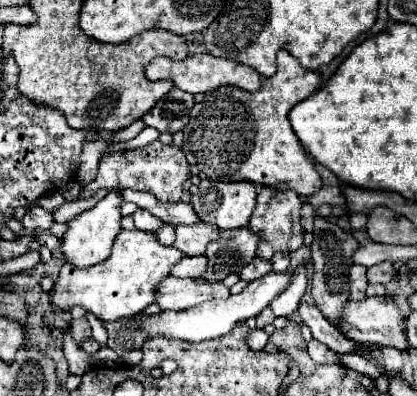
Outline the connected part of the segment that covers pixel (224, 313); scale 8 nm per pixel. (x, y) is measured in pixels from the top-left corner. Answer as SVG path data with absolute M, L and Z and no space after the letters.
M268 273L262 279L248 283L248 287L242 293L230 295L228 299L210 299L202 303L200 307L192 307L186 311L164 311L150 317L136 315L136 323L140 323L150 337L174 337L174 339L184 339L184 341L216 339L230 333L236 327L236 323L256 317L280 291L284 291L288 279L292 279L292 273Z

